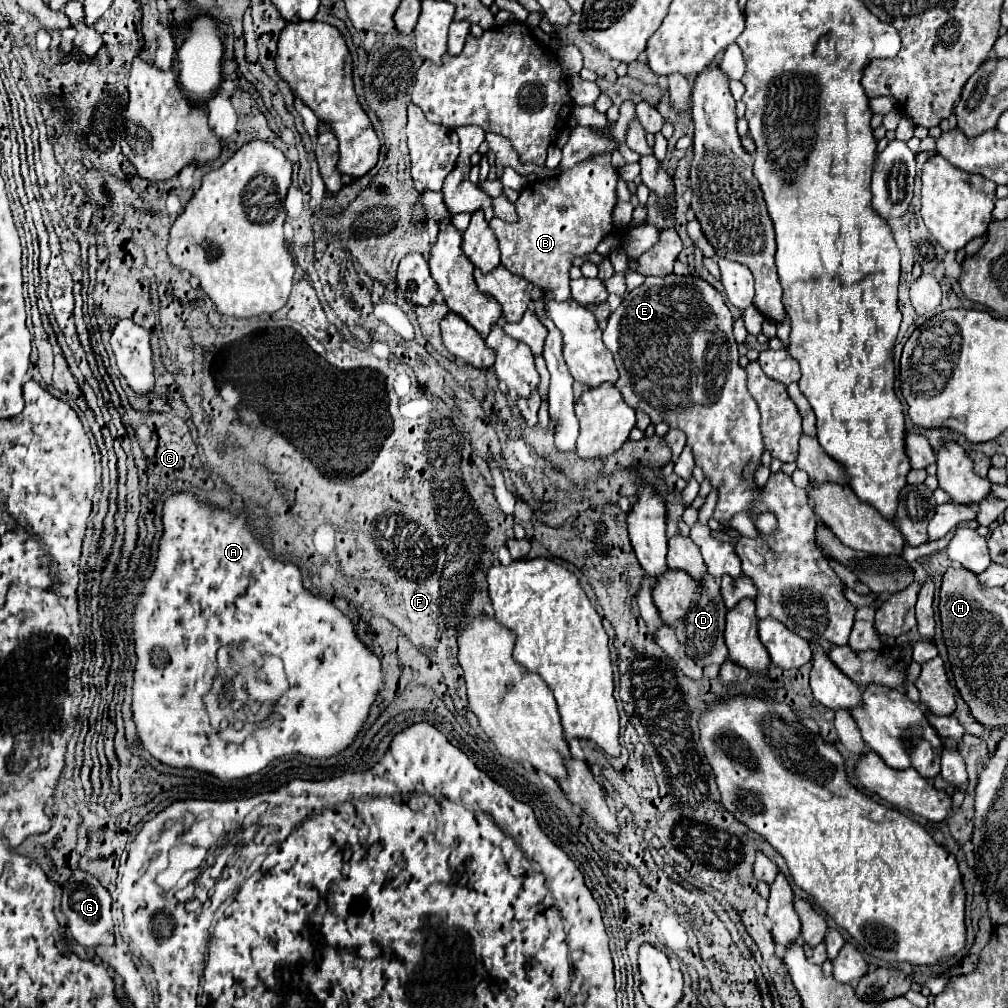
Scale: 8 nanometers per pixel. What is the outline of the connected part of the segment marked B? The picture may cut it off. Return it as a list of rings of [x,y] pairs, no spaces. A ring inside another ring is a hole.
[[[598,154],[590,156],[590,160],[586,160],[584,164],[558,174],[556,178],[528,184],[516,200],[518,222],[506,224],[498,222],[498,218],[490,220],[490,230],[496,234],[496,240],[500,244],[502,264],[510,272],[526,278],[540,290],[546,290],[554,296],[554,282],[564,282],[564,266],[572,266],[574,258],[592,254],[606,234],[616,232],[612,224],[612,210],[616,206],[616,182],[618,170],[610,162],[610,154]]]

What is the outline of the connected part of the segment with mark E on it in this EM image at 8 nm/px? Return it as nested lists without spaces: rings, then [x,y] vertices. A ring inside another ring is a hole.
[[[672,274],[672,276],[650,276],[644,280],[644,284],[640,284],[638,288],[630,290],[622,304],[610,314],[608,318],[608,324],[602,332],[602,340],[606,344],[606,348],[614,354],[614,362],[616,362],[616,368],[620,372],[620,378],[616,382],[616,388],[618,392],[622,394],[624,402],[634,408],[634,410],[642,410],[650,416],[652,424],[660,424],[660,422],[666,422],[670,428],[678,428],[686,434],[686,444],[692,448],[692,454],[694,454],[694,460],[696,460],[696,466],[704,470],[704,476],[708,478],[708,482],[712,484],[712,488],[718,492],[718,504],[716,504],[716,510],[714,510],[714,518],[720,520],[720,522],[728,522],[732,520],[736,514],[746,514],[752,522],[754,522],[754,528],[758,532],[774,532],[774,528],[778,526],[776,520],[774,520],[774,514],[772,512],[756,512],[754,506],[758,504],[758,500],[762,500],[762,494],[760,494],[760,488],[756,486],[754,482],[754,472],[758,470],[758,466],[762,464],[762,452],[764,452],[764,436],[762,436],[762,430],[760,430],[760,412],[758,412],[758,404],[756,400],[748,394],[746,390],[746,370],[738,364],[738,346],[736,346],[736,340],[734,340],[734,334],[732,334],[732,324],[734,324],[734,318],[728,310],[728,306],[724,304],[724,298],[722,294],[710,286],[708,282],[704,282],[702,278],[694,276],[694,274],[688,274],[688,276],[678,276],[678,274]]]

